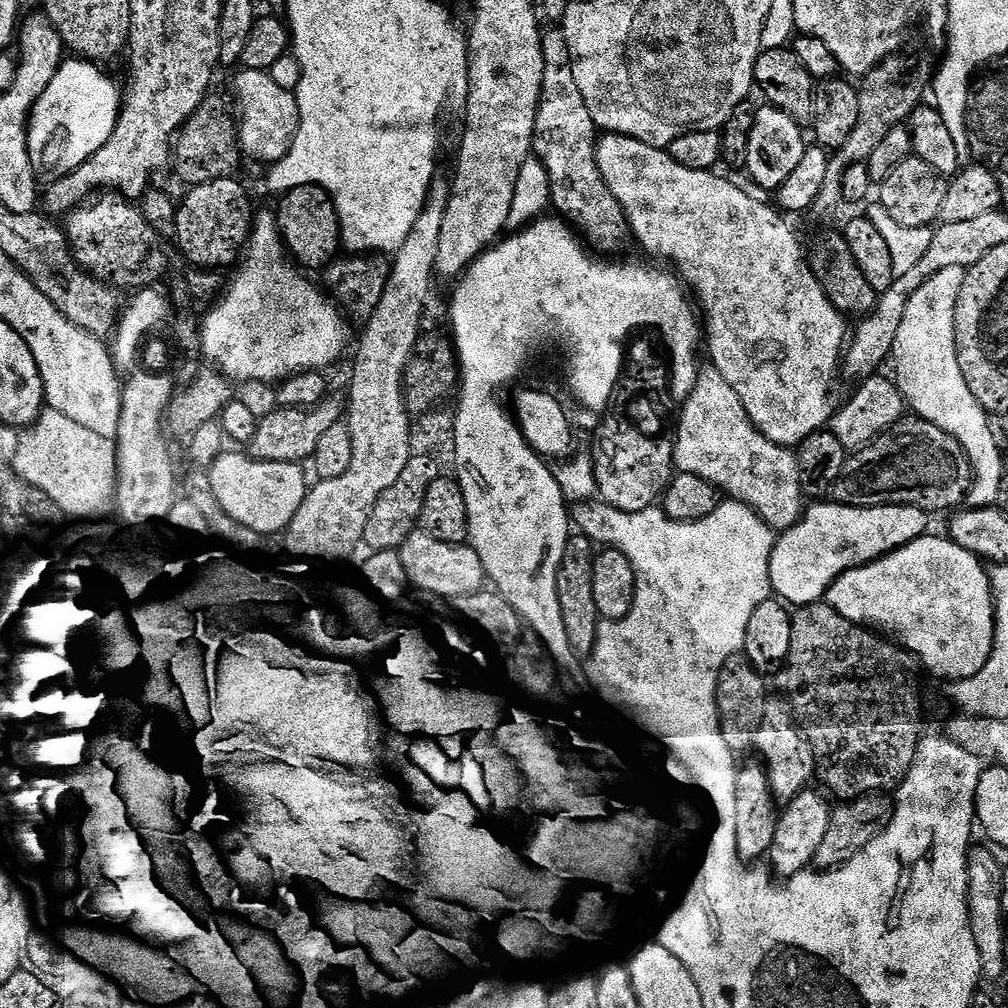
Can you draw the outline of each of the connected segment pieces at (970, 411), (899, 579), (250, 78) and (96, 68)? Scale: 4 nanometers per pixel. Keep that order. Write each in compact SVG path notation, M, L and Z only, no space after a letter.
M962 267L944 269L933 274L909 298L896 332L891 359L898 376L897 388L909 409L914 409L913 413L919 419L950 433L971 461L975 478L968 492L967 505L986 508L996 504L998 486L1006 470L1002 468L1002 458L995 446L989 413L974 398L957 358L956 306L965 274L966 270Z
M922 535L917 540L911 540L906 546L895 548L894 551L888 552L885 556L879 556L874 562L846 570L828 587L826 603L835 612L842 614L842 618L846 618L850 622L854 622L869 630L875 630L877 633L891 638L904 651L911 652L913 657L918 661L919 667L925 673L926 671L933 672L934 675L948 680L947 682L955 682L965 680L971 676L977 676L982 670L982 666L986 666L986 662L992 653L994 638L996 637L996 605L992 599L992 582L980 557L975 556L970 550L958 546L953 540L947 539L943 535L940 535L941 537L932 535Z
M253 68L237 71L236 100L240 103L238 111L238 144L243 155L252 160L265 160L268 166L288 155L296 127L300 121L298 106L293 93L282 90L267 72Z
M83 58L68 59L61 63L28 117L28 153L40 178L71 175L106 146L120 121L121 89L100 70L101 65Z

